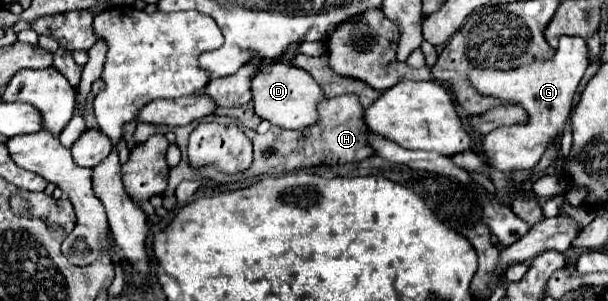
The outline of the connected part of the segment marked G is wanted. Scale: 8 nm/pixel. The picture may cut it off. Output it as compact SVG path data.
M562 37L556 55L550 61L538 61L532 65L522 65L512 71L498 69L474 69L470 71L470 83L482 93L490 97L498 97L504 101L514 101L522 105L530 121L526 125L498 127L490 131L482 139L482 155L490 159L492 167L508 173L510 169L532 169L546 147L562 137L562 129L572 107L572 97L578 89L578 83L588 67L588 47L582 37Z

